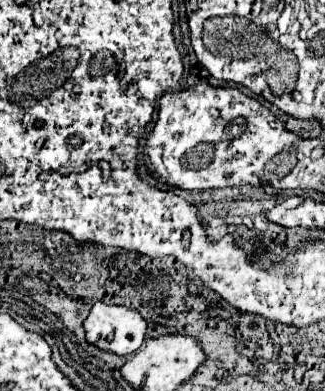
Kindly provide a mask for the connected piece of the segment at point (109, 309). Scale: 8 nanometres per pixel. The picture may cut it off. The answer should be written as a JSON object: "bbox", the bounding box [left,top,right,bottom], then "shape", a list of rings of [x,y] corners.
{"bbox":[85,301,147,355],"shape":[[[101,301],[85,319],[87,343],[115,355],[135,353],[145,341],[145,329],[147,321],[137,311]]]}

